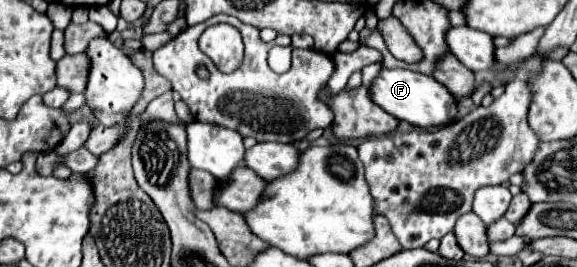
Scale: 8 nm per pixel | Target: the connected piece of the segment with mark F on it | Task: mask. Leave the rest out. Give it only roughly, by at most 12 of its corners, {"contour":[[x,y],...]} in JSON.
{"contour":[[383,68],[371,98],[397,120],[447,126],[455,96],[435,78]]}

